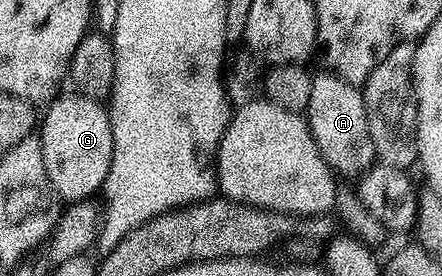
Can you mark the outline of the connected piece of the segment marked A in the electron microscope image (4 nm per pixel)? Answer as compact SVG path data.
M317 73L312 79L310 104L306 111L308 127L331 170L340 176L359 176L378 162L374 140L370 140L364 95L361 87L342 80L334 73L323 73Z

